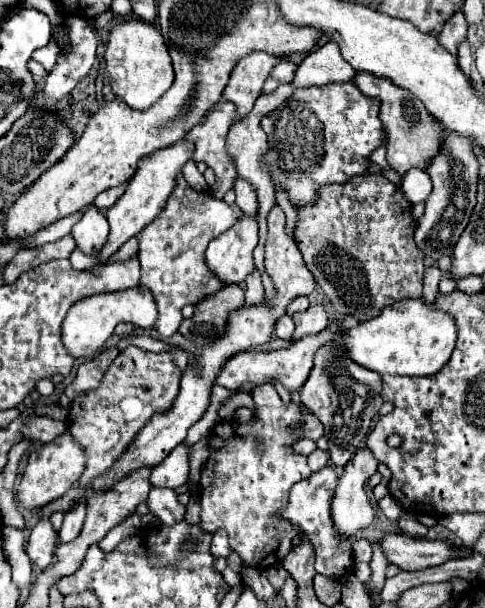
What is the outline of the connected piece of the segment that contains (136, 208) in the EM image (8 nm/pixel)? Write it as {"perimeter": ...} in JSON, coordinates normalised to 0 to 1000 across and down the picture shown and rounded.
{"perimeter":[[[371,230],[367,237],[355,237],[351,243],[334,243],[326,250],[318,250],[318,257],[293,263],[293,270],[285,270],[285,283],[276,286],[276,296],[264,299],[260,306],[260,316],[247,322],[247,329],[223,342],[219,349],[219,359],[227,365],[227,385],[223,385],[223,395],[210,408],[210,414],[202,421],[181,421],[173,414],[165,414],[161,408],[148,414],[144,421],[144,431],[148,431],[148,441],[157,444],[186,444],[190,438],[206,434],[206,431],[223,431],[227,421],[235,414],[243,414],[243,408],[272,388],[280,388],[297,372],[305,372],[309,365],[322,362],[326,349],[338,342],[342,336],[342,326],[351,322],[359,303],[363,303],[363,286],[375,280],[375,273],[392,263],[392,250],[396,250],[396,237],[384,237],[384,230]]]}

